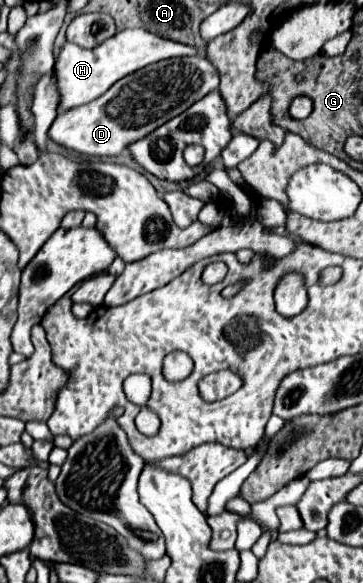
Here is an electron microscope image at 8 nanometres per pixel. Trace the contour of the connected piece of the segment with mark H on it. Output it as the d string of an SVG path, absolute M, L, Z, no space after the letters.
M143 28L121 30L91 50L65 42L53 68L57 78L57 92L59 92L59 112L67 112L71 108L93 102L95 98L105 94L117 80L145 68L147 64L175 56L189 56L189 54L197 54L197 50L189 48L187 44L177 44L173 40L165 40L161 36L149 34Z

